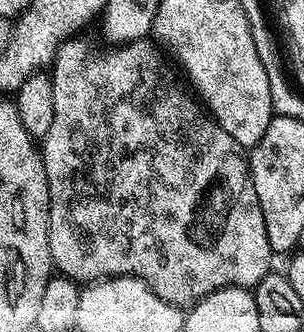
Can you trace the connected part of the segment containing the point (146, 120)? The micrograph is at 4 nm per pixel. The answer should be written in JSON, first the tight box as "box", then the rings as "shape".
{"box":[42,38,274,310],"shape":[[[73,38],[65,40],[64,45],[56,49],[56,58],[50,65],[54,90],[54,122],[50,122],[50,130],[42,137],[42,155],[48,183],[48,250],[53,269],[59,275],[84,286],[110,280],[113,276],[132,276],[135,280],[141,280],[151,292],[158,294],[168,304],[181,310],[191,309],[196,301],[203,300],[210,293],[223,288],[255,289],[261,278],[268,275],[274,259],[272,247],[266,238],[266,222],[262,222],[262,206],[258,206],[258,194],[240,196],[238,200],[240,204],[234,206],[226,228],[216,228],[220,220],[208,220],[208,216],[204,216],[204,220],[192,220],[196,212],[192,212],[190,208],[198,190],[206,182],[208,188],[204,188],[204,192],[208,192],[208,196],[216,196],[216,192],[224,192],[224,196],[232,196],[228,188],[212,188],[212,180],[208,180],[218,170],[218,164],[222,164],[226,154],[230,152],[232,146],[230,134],[226,134],[226,130],[222,130],[222,126],[218,126],[211,115],[191,95],[188,97],[180,89],[175,74],[168,69],[169,61],[165,53],[151,39],[133,40],[131,44],[121,44],[108,51],[112,52],[104,52],[91,60],[88,57],[87,46],[80,41],[80,38]]]}

